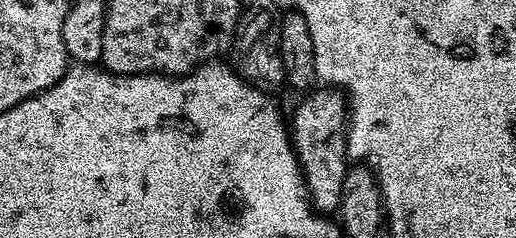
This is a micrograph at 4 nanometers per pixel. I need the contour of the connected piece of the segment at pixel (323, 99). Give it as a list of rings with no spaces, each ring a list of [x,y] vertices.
[[[314,88],[303,98],[306,99],[294,110],[294,119],[289,119],[288,122],[290,140],[294,143],[298,169],[302,172],[302,181],[306,183],[311,206],[315,211],[330,216],[337,211],[342,199],[348,169],[346,152],[348,99],[337,88]]]

